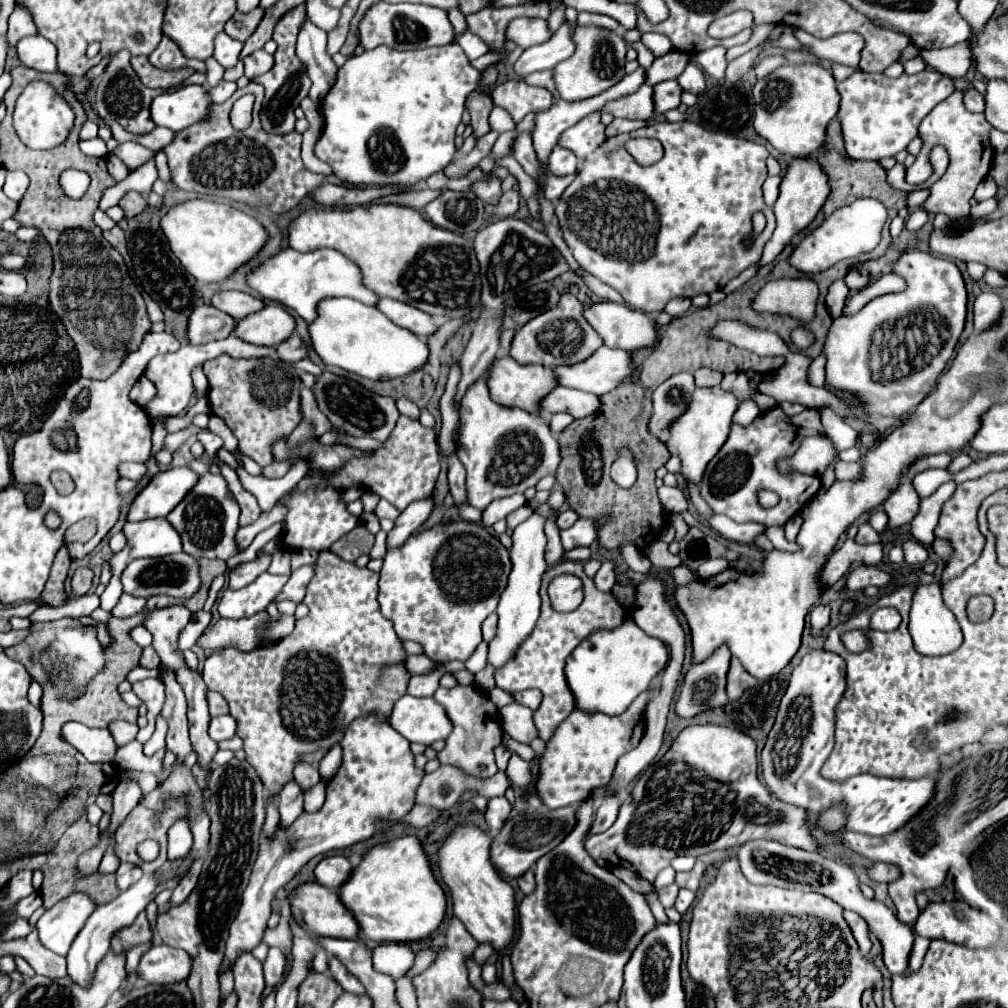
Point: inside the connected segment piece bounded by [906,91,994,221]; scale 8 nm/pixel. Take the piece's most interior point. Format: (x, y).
(966, 136)

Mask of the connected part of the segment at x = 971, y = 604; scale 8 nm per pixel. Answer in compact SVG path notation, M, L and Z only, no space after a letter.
M976 595L976 597L968 599L966 613L968 613L970 621L976 621L976 623L988 621L992 617L992 611L994 611L994 603L986 595Z

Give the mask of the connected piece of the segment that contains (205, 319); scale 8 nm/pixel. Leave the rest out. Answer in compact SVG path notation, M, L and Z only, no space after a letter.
M202 305L196 307L190 317L188 337L192 345L200 345L200 343L228 337L234 331L234 327L236 327L234 317L228 317L228 313L218 311L216 307Z

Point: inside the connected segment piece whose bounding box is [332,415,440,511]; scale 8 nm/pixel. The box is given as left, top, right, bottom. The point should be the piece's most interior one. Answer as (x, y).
(405, 469)

